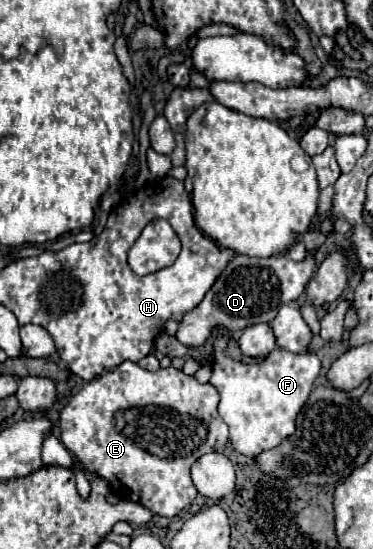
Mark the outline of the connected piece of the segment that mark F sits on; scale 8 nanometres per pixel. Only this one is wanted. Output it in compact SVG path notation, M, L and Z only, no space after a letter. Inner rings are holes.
M219 329L213 345L213 373L209 383L219 391L219 415L229 425L229 441L237 453L253 457L261 451L273 449L285 437L295 433L295 419L305 405L313 381L321 371L321 361L315 353L291 353L275 349L267 355L267 361L259 365L247 365L227 357L229 337Z

